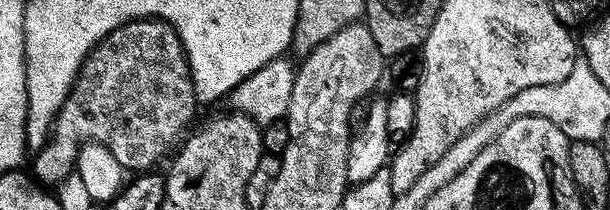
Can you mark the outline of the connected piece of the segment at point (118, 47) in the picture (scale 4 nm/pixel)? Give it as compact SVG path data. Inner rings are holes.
M130 18L127 24L119 23L103 40L99 40L82 61L82 68L78 71L66 101L60 106L46 144L33 157L33 175L43 186L57 186L70 172L75 171L78 151L87 142L108 149L124 170L153 169L157 165L154 163L166 155L169 157L175 145L183 139L182 131L189 126L194 116L194 104L196 97L190 63L177 30L167 20Z

